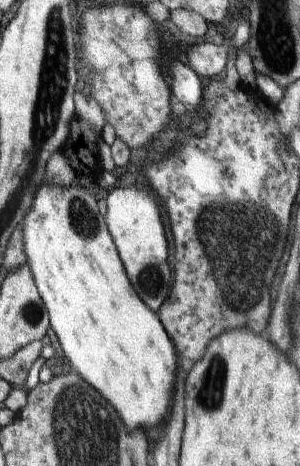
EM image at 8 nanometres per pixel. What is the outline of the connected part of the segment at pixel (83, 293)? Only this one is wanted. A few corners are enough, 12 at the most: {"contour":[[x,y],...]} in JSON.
{"contour":[[43,179],[21,223],[71,369],[127,431],[181,361],[133,291],[99,193]]}

